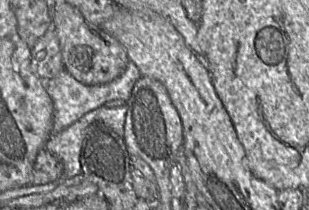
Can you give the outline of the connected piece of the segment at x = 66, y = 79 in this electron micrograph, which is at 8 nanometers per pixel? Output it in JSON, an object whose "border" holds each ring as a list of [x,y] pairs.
{"border":[[[129,61],[124,72],[113,81],[101,85],[86,85],[68,72],[60,71],[55,77],[44,80],[44,86],[53,102],[53,127],[52,135],[61,132],[70,124],[76,122],[86,113],[103,106],[106,102],[122,99],[127,100],[132,89],[141,77],[137,66]]]}

